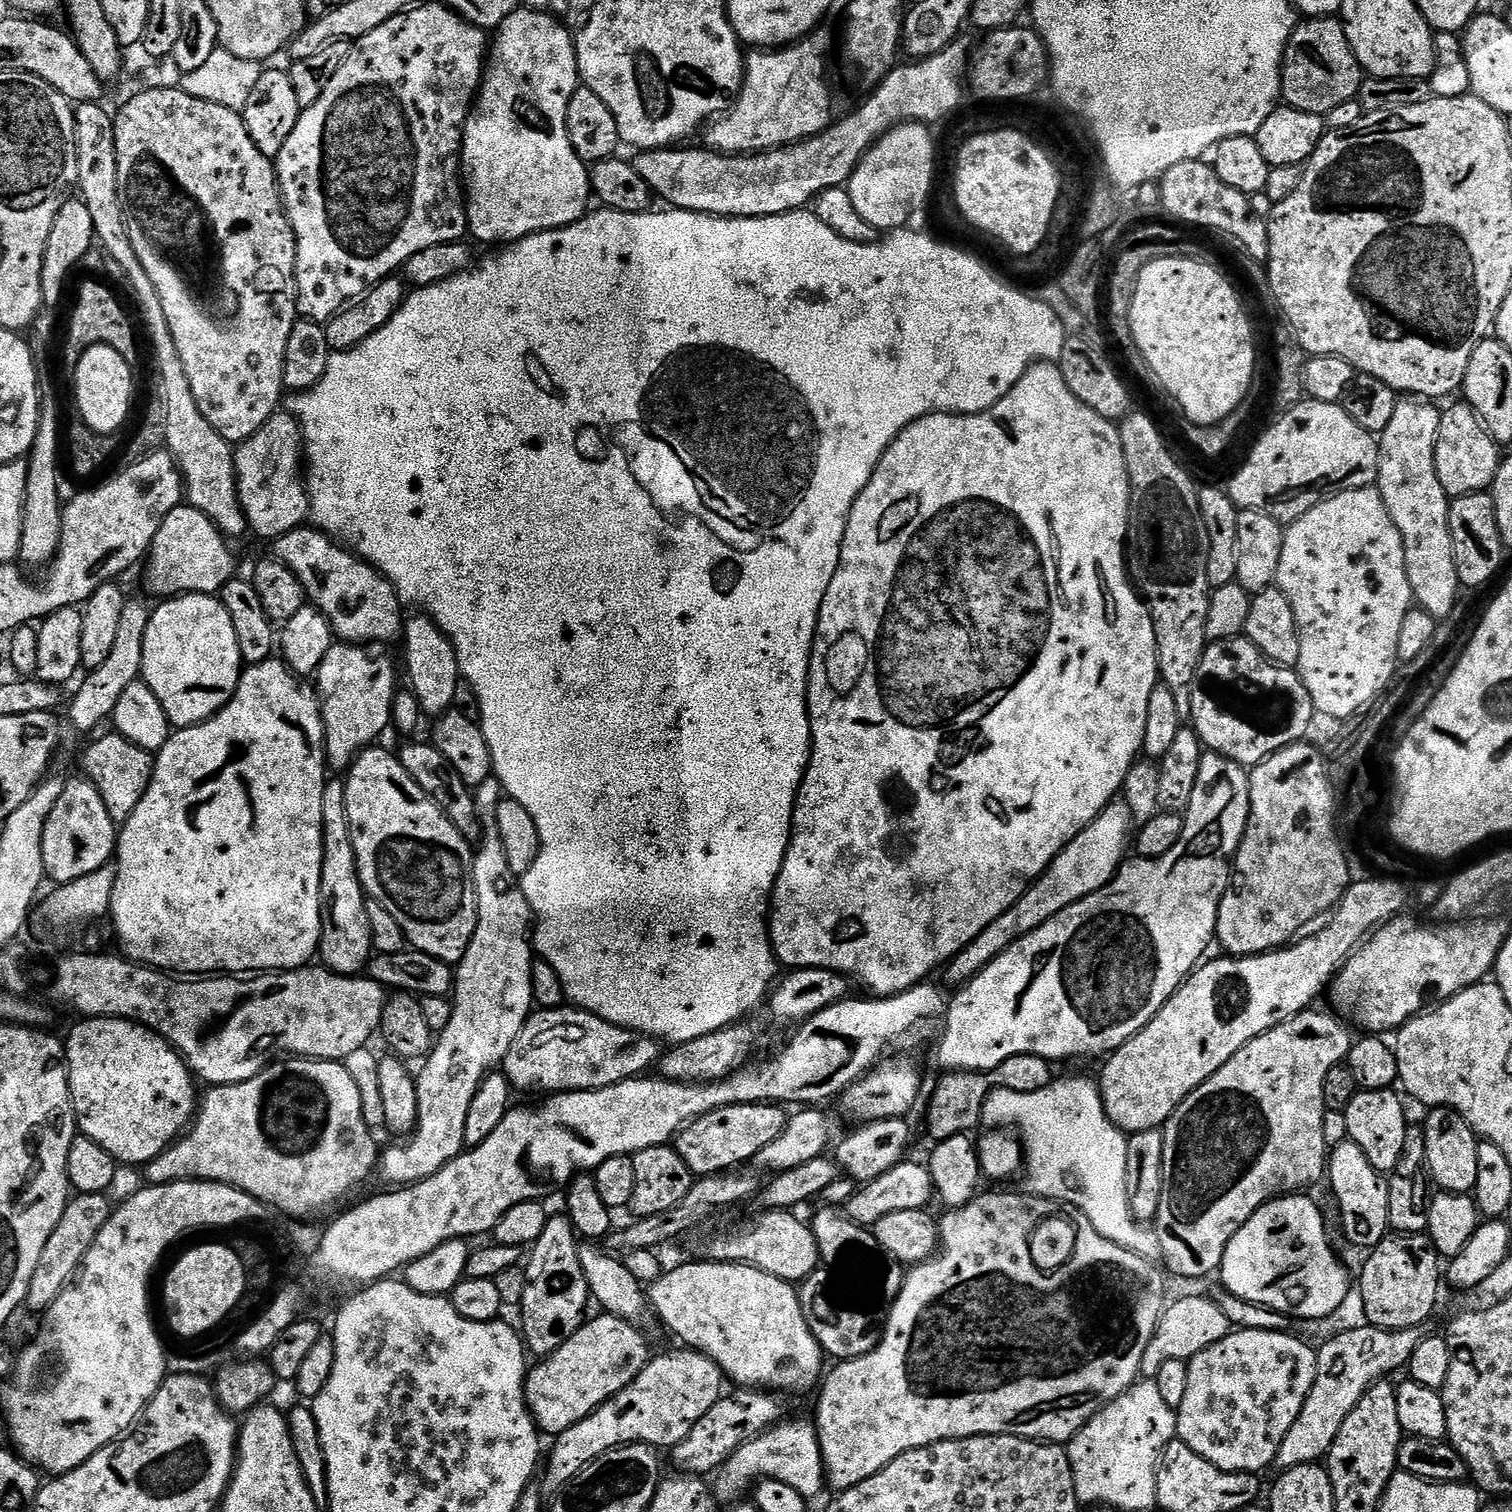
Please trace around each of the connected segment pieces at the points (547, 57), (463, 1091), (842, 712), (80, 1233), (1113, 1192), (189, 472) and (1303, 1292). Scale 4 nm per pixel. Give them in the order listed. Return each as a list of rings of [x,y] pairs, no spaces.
[[[519,7],[507,16],[495,29],[494,39],[490,44],[490,55],[486,60],[486,67],[482,77],[480,91],[474,101],[474,107],[468,114],[468,121],[464,123],[464,147],[462,149],[462,172],[466,177],[466,207],[468,209],[468,232],[476,240],[484,244],[507,246],[517,240],[534,235],[535,232],[549,232],[555,228],[565,228],[578,222],[589,211],[588,200],[592,196],[592,181],[590,168],[585,161],[578,158],[574,146],[566,130],[566,110],[568,103],[578,87],[578,69],[576,66],[576,45],[573,33],[567,32],[560,25],[557,17],[547,12],[536,12],[533,8]]]
[[[490,778],[482,782],[475,788],[474,795],[483,836],[472,857],[472,873],[476,887],[476,929],[466,954],[454,968],[454,999],[450,1026],[446,1026],[446,1030],[442,1030],[435,1037],[432,1051],[423,1061],[424,1069],[416,1076],[420,1115],[416,1130],[410,1138],[396,1142],[393,1148],[388,1148],[385,1152],[383,1149],[379,1157],[378,1176],[381,1176],[388,1186],[417,1184],[419,1180],[430,1178],[438,1170],[442,1170],[442,1166],[446,1166],[455,1156],[465,1151],[466,1114],[470,1111],[470,1102],[474,1102],[474,1094],[478,1094],[478,1086],[485,1076],[503,1065],[510,1046],[514,1046],[514,1038],[518,1038],[522,1026],[534,1011],[532,998],[534,944],[530,939],[530,933],[534,928],[534,917],[532,907],[528,905],[528,899],[520,885],[520,877],[514,874],[514,870],[510,870],[510,862],[506,858],[506,850],[502,850],[502,842],[498,834],[496,807],[502,799],[500,781]]]
[[[1037,362],[1031,365],[1022,378],[994,406],[985,412],[957,416],[954,412],[931,412],[908,424],[894,438],[894,442],[882,454],[870,482],[858,494],[854,506],[848,515],[846,534],[840,551],[838,570],[834,578],[830,578],[830,587],[826,589],[826,598],[822,598],[822,606],[816,623],[816,641],[812,643],[812,657],[808,667],[808,717],[812,727],[812,756],[808,760],[808,768],[800,783],[796,795],[796,805],[792,811],[792,840],[788,843],[784,865],[770,901],[770,919],[768,934],[772,937],[772,951],[776,953],[777,961],[785,964],[785,969],[825,968],[831,972],[840,972],[843,976],[865,984],[873,997],[897,996],[908,988],[927,981],[935,968],[943,969],[952,957],[957,956],[962,949],[972,943],[994,918],[1002,918],[1018,898],[1022,898],[1030,885],[1036,881],[1050,865],[1058,853],[1070,843],[1107,804],[1117,799],[1123,789],[1124,779],[1130,766],[1136,763],[1144,746],[1146,734],[1146,706],[1150,706],[1150,694],[1158,683],[1156,666],[1156,639],[1152,625],[1152,613],[1147,603],[1138,595],[1130,573],[1126,567],[1126,541],[1128,539],[1128,499],[1132,488],[1128,485],[1126,458],[1122,454],[1122,438],[1119,427],[1113,421],[1102,418],[1102,414],[1094,414],[1090,406],[1078,402],[1074,394],[1070,394],[1070,386],[1066,386],[1066,378],[1062,378],[1059,367],[1052,362]]]
[[[84,1190],[69,1199],[58,1226],[54,1226],[54,1234],[50,1234],[50,1238],[46,1241],[42,1258],[38,1258],[38,1270],[34,1270],[34,1278],[30,1278],[26,1308],[40,1314],[47,1313],[56,1299],[64,1293],[64,1289],[71,1285],[90,1246],[94,1246],[102,1226],[106,1226],[113,1211],[113,1201],[103,1192]]]
[[[1053,1079],[1048,1088],[1034,1090],[1033,1092],[1015,1092],[1012,1089],[995,1088],[988,1094],[983,1104],[982,1120],[985,1125],[990,1124],[993,1129],[1007,1128],[1011,1126],[1018,1130],[1023,1141],[1023,1155],[1026,1157],[1026,1172],[1028,1170],[1028,1188],[1027,1191],[1033,1196],[1045,1196],[1047,1200],[1058,1200],[1061,1204],[1072,1204],[1079,1212],[1084,1212],[1086,1218],[1110,1242],[1122,1246],[1122,1250],[1130,1250],[1130,1254],[1138,1254],[1138,1258],[1146,1258],[1153,1262],[1163,1261],[1162,1246],[1156,1240],[1155,1231],[1142,1230],[1141,1225],[1132,1216],[1130,1202],[1128,1201],[1128,1136],[1110,1122],[1110,1118],[1104,1112],[1104,1103],[1100,1097],[1100,1090],[1095,1079],[1092,1080],[1060,1080]]]
[[[93,102],[90,104],[76,104],[76,145],[78,146],[78,196],[86,202],[86,210],[90,210],[90,218],[94,218],[94,230],[96,240],[108,251],[108,256],[124,271],[124,276],[128,279],[128,284],[132,287],[132,292],[136,295],[138,303],[144,307],[144,324],[148,327],[148,336],[152,339],[152,344],[156,347],[156,364],[160,367],[160,384],[164,387],[162,399],[166,410],[166,448],[176,466],[180,470],[180,475],[184,477],[184,495],[187,503],[196,508],[210,522],[214,522],[216,529],[225,536],[240,536],[243,532],[249,531],[248,523],[244,517],[244,511],[238,498],[236,489],[236,458],[233,445],[221,438],[218,430],[206,422],[202,410],[198,410],[198,402],[194,398],[194,390],[190,390],[190,378],[186,378],[186,370],[182,366],[182,358],[172,341],[170,326],[162,314],[162,302],[156,297],[156,291],[150,281],[146,270],[142,270],[142,262],[138,262],[138,254],[134,254],[134,242],[130,242],[130,234],[126,226],[124,217],[124,207],[120,201],[120,191],[118,190],[118,154],[114,146],[114,126],[116,125],[113,113],[107,112],[103,108],[103,103]]]
[[[1289,1194],[1270,1200],[1261,1206],[1230,1238],[1226,1254],[1218,1269],[1218,1277],[1225,1289],[1251,1304],[1261,1304],[1283,1316],[1300,1320],[1324,1320],[1344,1304],[1348,1296],[1348,1272],[1332,1253],[1324,1216],[1308,1194]]]

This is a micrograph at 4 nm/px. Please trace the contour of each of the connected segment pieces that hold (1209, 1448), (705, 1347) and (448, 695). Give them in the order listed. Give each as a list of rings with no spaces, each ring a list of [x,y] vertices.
[[[1257,1328],[1233,1330],[1229,1332],[1226,1338],[1222,1338],[1222,1342],[1214,1342],[1214,1346],[1206,1346],[1206,1350],[1202,1350],[1202,1354],[1194,1354],[1194,1358],[1188,1361],[1190,1379],[1186,1385],[1185,1401],[1182,1402],[1180,1408],[1175,1409],[1176,1435],[1186,1446],[1190,1446],[1190,1450],[1194,1450],[1194,1454],[1206,1458],[1206,1462],[1210,1462],[1227,1472],[1255,1472],[1260,1474],[1263,1473],[1263,1468],[1269,1467],[1271,1469],[1273,1467],[1278,1454],[1278,1446],[1282,1446],[1282,1438],[1286,1438],[1290,1426],[1294,1426],[1294,1422],[1298,1422],[1298,1414],[1302,1414],[1302,1406],[1314,1386],[1314,1378],[1316,1377],[1317,1349],[1303,1344],[1298,1337],[1292,1335],[1288,1332],[1267,1332]]]
[[[703,1263],[684,1264],[669,1272],[667,1269],[646,1292],[651,1311],[660,1315],[669,1330],[684,1343],[681,1345],[705,1352],[719,1365],[725,1377],[740,1388],[775,1390],[780,1394],[815,1389],[826,1372],[826,1353],[802,1314],[799,1291],[789,1281],[766,1274],[749,1264]]]
[[[427,614],[409,615],[402,633],[404,644],[404,664],[408,667],[408,676],[412,679],[410,691],[420,703],[421,713],[425,717],[439,718],[454,705],[454,690],[458,690],[461,680],[460,667],[454,646],[446,634]]]

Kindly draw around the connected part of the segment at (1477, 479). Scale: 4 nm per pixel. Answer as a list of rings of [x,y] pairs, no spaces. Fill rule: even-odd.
[[[1457,402],[1441,411],[1434,466],[1438,470],[1438,482],[1442,482],[1442,490],[1449,498],[1489,491],[1500,469],[1501,459],[1501,445],[1490,438],[1486,426],[1470,405]]]

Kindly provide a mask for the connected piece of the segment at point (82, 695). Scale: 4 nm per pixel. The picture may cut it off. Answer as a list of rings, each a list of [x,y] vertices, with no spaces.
[[[125,599],[122,619],[118,621],[115,641],[106,662],[91,669],[85,675],[88,677],[75,685],[76,693],[73,694],[72,705],[68,708],[68,724],[74,735],[87,737],[94,730],[94,726],[98,726],[98,722],[111,720],[114,706],[118,706],[118,698],[122,698],[122,690],[127,690],[135,680],[141,679],[146,626],[150,626],[152,614],[153,609],[147,608],[142,601]]]

